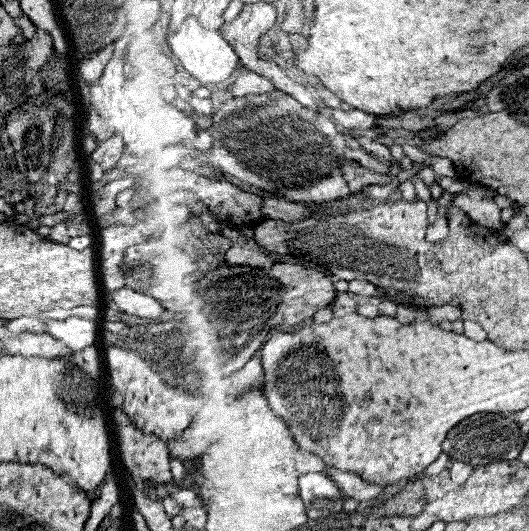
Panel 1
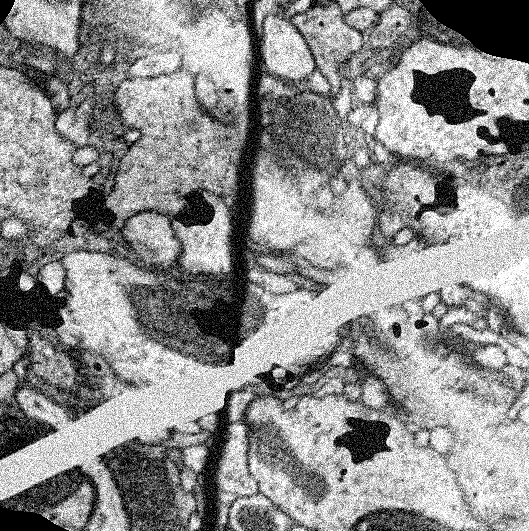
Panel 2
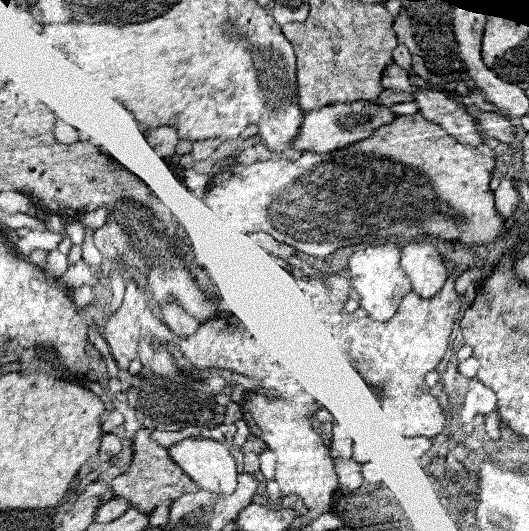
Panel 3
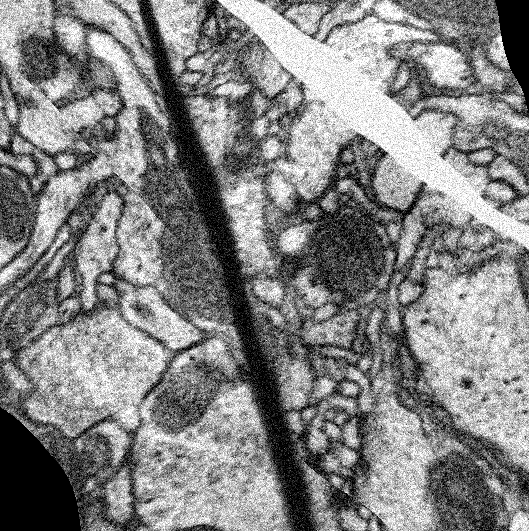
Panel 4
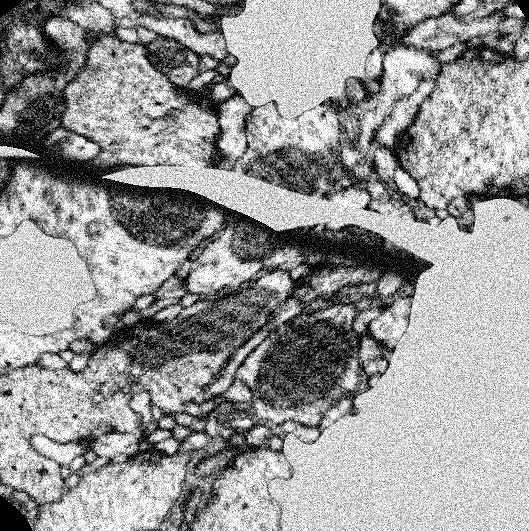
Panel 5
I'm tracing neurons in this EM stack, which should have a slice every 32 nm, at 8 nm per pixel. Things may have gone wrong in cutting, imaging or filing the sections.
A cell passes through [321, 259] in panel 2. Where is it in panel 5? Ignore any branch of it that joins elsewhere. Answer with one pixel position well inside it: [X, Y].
[291, 307]

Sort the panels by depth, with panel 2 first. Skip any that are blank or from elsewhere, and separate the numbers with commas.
2, 3, 4, 1, 5

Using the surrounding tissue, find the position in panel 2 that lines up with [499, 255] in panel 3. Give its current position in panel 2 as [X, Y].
[57, 239]

